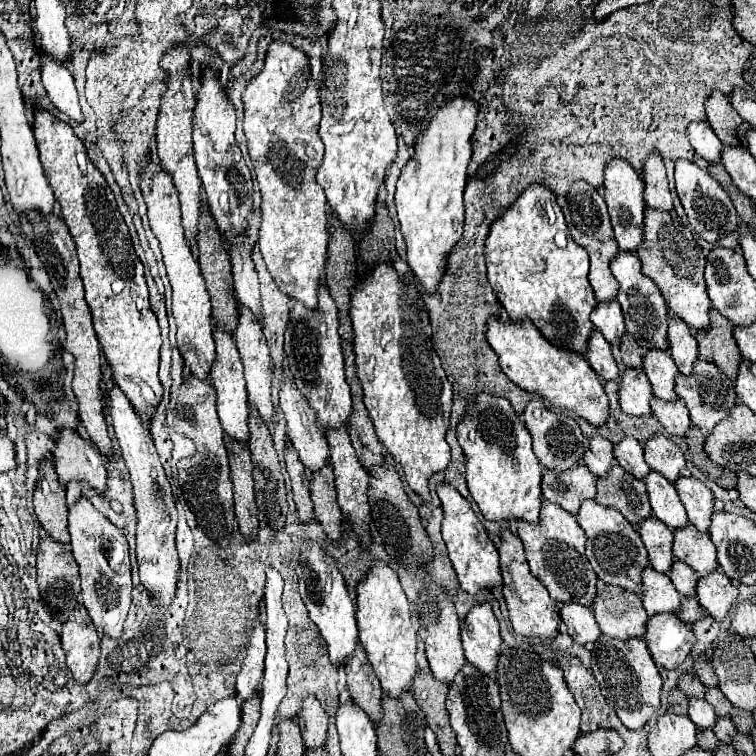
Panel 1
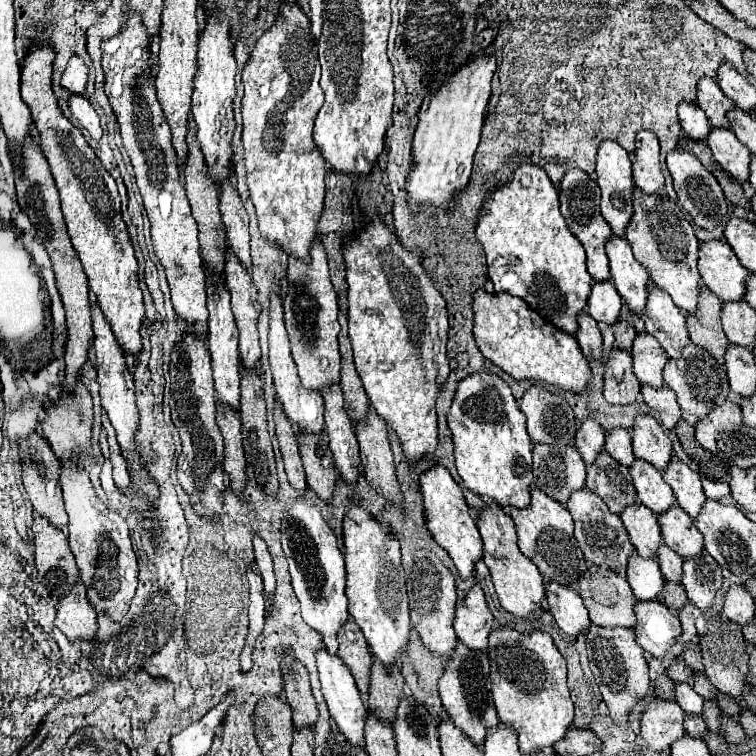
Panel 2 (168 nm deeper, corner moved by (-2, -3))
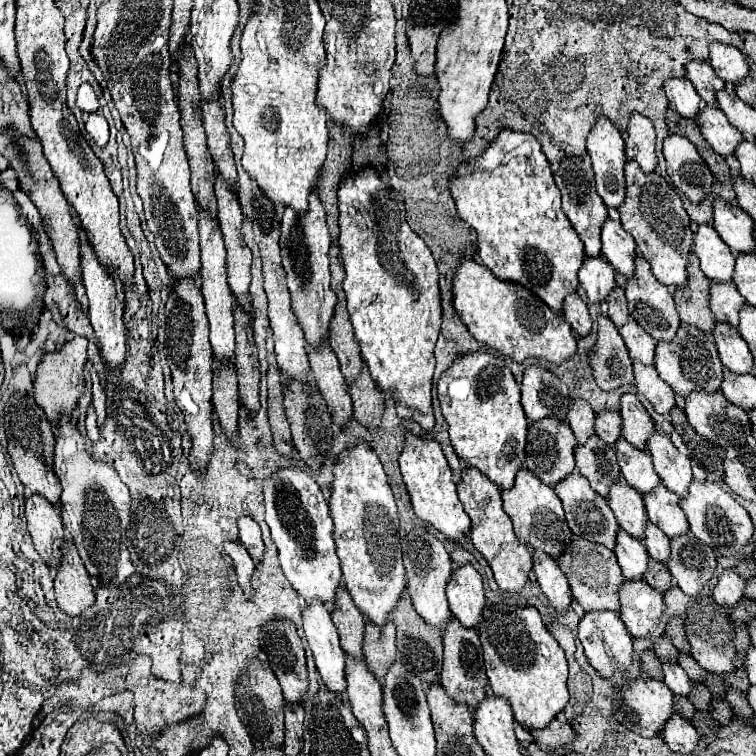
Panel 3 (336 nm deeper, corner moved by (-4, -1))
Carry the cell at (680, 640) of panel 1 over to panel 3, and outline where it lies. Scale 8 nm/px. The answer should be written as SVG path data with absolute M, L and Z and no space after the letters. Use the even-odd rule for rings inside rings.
M624 581L620 605L620 619L632 637L650 637L666 611L662 595L646 581Z

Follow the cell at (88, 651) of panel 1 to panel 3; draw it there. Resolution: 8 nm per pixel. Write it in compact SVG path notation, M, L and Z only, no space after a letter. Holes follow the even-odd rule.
M64 541L62 553L64 557L54 581L56 603L68 617L76 617L94 605L94 589L76 547Z

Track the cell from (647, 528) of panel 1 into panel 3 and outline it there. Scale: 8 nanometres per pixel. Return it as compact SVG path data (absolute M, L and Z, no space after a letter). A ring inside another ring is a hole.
M622 477L612 485L608 505L612 507L620 527L628 531L634 539L644 539L644 527L648 525L648 515L644 511L644 499L638 491L634 491Z

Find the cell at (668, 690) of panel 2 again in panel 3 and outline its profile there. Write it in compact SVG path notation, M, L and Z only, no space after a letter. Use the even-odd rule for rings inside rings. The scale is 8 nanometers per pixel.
M644 651L644 653L642 653L642 671L648 673L652 679L664 681L662 663L660 663L660 659L654 655L654 651Z

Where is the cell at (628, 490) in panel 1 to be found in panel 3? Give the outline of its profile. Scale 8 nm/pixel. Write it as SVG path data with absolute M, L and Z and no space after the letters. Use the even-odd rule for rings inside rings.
M592 435L584 445L578 445L576 451L576 467L580 475L584 475L592 489L608 499L608 491L612 483L620 477L620 465L616 459L616 451L608 447L600 437Z

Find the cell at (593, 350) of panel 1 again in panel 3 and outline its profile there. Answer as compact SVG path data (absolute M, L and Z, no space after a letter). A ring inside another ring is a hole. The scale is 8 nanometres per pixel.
M570 295L564 301L564 319L570 323L572 331L580 335L590 335L592 331L592 319L588 315L586 303L578 295Z

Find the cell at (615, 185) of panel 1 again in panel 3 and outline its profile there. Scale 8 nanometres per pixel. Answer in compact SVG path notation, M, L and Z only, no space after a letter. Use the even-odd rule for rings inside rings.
M598 117L588 135L588 155L592 157L598 195L608 209L620 207L626 199L624 139L606 117Z

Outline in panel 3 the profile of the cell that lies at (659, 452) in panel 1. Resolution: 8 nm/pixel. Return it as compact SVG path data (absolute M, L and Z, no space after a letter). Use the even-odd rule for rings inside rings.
M628 393L620 399L620 417L622 417L622 433L628 443L632 443L636 449L646 451L646 441L652 431L656 431L652 417L644 409L644 405L638 401L636 395Z

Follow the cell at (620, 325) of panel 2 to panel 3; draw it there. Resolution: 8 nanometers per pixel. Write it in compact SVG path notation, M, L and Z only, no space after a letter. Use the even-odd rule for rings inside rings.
M616 287L608 297L608 315L610 315L612 323L616 323L616 327L630 321L630 311L626 307L626 297L624 297L624 291L620 287Z

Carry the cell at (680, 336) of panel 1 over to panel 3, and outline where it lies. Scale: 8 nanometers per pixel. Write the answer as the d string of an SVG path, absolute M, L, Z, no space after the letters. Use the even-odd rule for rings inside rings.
M636 257L636 275L626 283L626 299L630 315L642 325L642 329L654 337L654 341L672 341L680 327L680 319L674 307L674 297L666 285L662 285L650 269L650 263L642 257Z

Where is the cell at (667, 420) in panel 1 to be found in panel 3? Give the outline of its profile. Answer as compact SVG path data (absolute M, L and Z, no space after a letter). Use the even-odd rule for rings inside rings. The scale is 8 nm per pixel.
M634 363L634 377L638 391L644 393L644 397L652 403L656 413L666 415L674 407L674 391L668 383L660 379L658 371L652 365Z

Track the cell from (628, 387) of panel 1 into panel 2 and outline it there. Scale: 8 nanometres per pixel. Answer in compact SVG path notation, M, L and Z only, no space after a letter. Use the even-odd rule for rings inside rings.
M612 347L604 365L604 387L602 395L606 401L616 405L634 403L640 395L640 383L630 369L630 353Z

